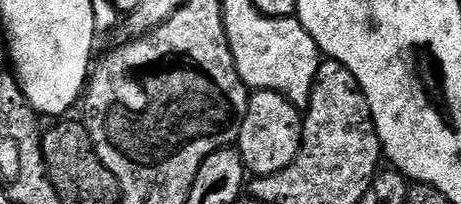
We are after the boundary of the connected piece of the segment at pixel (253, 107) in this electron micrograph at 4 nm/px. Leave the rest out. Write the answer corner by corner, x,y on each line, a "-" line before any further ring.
253,91
249,97
247,117
236,141
241,152
246,172
250,176
274,175
295,161
301,148
303,115
289,99
274,91

